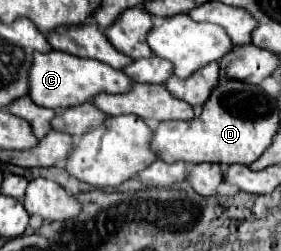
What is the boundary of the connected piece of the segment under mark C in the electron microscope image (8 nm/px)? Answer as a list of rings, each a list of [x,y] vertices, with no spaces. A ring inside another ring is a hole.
[[[63,51],[35,53],[27,81],[29,81],[27,95],[31,97],[31,101],[47,109],[75,107],[79,103],[89,101],[97,93],[123,93],[129,91],[133,85],[133,81],[129,81],[127,75],[123,75],[123,71],[117,71],[95,59],[81,59]]]

